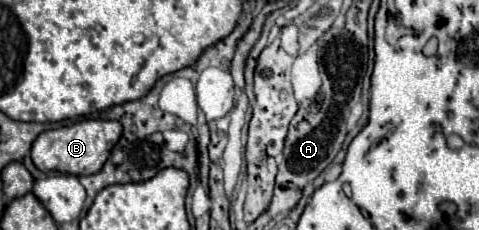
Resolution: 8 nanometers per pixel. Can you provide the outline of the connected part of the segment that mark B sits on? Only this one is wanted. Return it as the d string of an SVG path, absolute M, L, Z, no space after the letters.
M82 120L72 126L46 130L32 148L32 162L42 172L64 172L74 176L90 176L102 170L114 144L122 136L122 126L116 120Z

